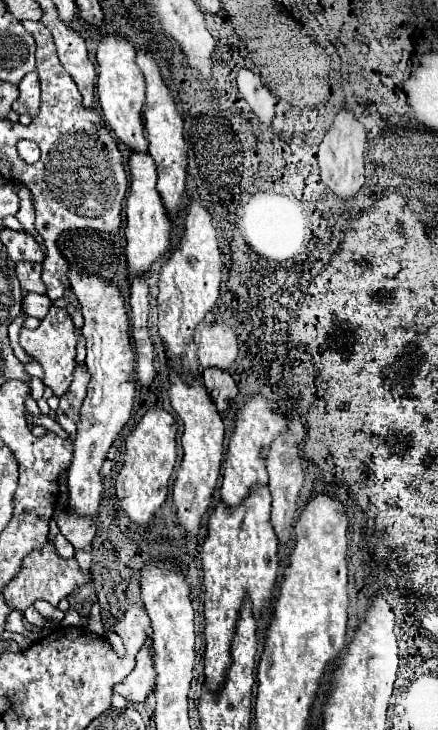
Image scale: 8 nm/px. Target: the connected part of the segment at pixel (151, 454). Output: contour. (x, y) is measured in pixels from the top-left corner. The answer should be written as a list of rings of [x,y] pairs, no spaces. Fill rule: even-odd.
[[[148,409],[136,429],[126,437],[126,459],[116,477],[116,497],[134,523],[146,523],[164,503],[168,481],[176,463],[176,419],[164,409]]]

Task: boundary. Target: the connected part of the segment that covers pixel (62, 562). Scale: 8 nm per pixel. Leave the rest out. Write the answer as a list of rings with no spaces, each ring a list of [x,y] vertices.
[[[48,541],[44,547],[38,547],[30,555],[26,555],[26,559],[22,561],[22,567],[20,567],[18,575],[8,585],[4,585],[2,593],[4,593],[6,605],[10,609],[24,613],[38,599],[48,601],[48,603],[52,603],[56,607],[64,597],[72,595],[76,589],[80,589],[82,585],[86,585],[90,581],[92,581],[92,575],[86,575],[80,569],[80,565],[78,565],[78,561],[74,557],[72,559],[62,559],[56,553],[54,543]]]

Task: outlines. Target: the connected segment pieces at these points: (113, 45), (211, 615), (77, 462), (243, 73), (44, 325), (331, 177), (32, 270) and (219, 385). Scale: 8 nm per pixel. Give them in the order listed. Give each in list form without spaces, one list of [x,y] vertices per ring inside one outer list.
[[[104,35],[98,43],[96,51],[96,63],[98,63],[98,101],[104,111],[106,125],[118,137],[128,145],[130,151],[148,151],[148,141],[144,137],[144,125],[142,125],[142,109],[146,101],[146,85],[142,71],[134,63],[134,45],[120,37],[120,35]]]
[[[256,483],[254,489],[250,491],[250,495],[236,507],[228,507],[226,503],[218,503],[212,513],[208,515],[208,533],[206,539],[200,547],[202,553],[202,569],[204,569],[204,585],[206,585],[206,595],[204,595],[204,617],[206,617],[206,629],[204,629],[204,637],[206,637],[206,685],[208,689],[216,691],[222,687],[224,679],[226,679],[226,669],[230,667],[230,645],[232,645],[232,637],[236,631],[236,621],[238,621],[238,609],[244,601],[244,597],[250,597],[252,607],[254,607],[254,617],[260,617],[260,609],[268,607],[272,601],[272,589],[276,583],[276,575],[278,575],[278,537],[272,529],[270,523],[270,491],[268,485]]]
[[[74,267],[68,269],[68,281],[76,293],[82,313],[84,313],[84,339],[86,339],[86,365],[90,371],[88,395],[80,409],[78,431],[74,437],[74,459],[68,469],[68,507],[78,511],[78,515],[92,521],[98,519],[98,505],[102,499],[102,477],[100,467],[106,461],[106,453],[112,447],[116,435],[122,431],[130,419],[134,405],[134,351],[130,343],[130,319],[126,311],[126,301],[118,285],[104,281],[98,275],[78,273]]]
[[[240,69],[236,75],[236,85],[238,91],[242,93],[242,97],[246,99],[246,103],[252,107],[252,111],[256,115],[260,115],[264,125],[272,123],[272,115],[274,115],[274,95],[270,93],[270,89],[262,83],[260,75],[252,73],[250,69]]]
[[[50,307],[48,315],[40,321],[40,327],[30,331],[30,329],[22,329],[20,331],[20,345],[26,351],[28,357],[32,357],[36,363],[42,365],[44,369],[44,379],[42,383],[46,387],[52,389],[52,393],[56,397],[62,397],[62,393],[68,391],[70,383],[72,383],[72,375],[74,375],[74,367],[76,367],[76,335],[74,335],[74,325],[70,315],[66,313],[66,309],[60,307]]]
[[[340,111],[320,143],[318,161],[322,183],[326,183],[342,199],[356,195],[358,189],[364,185],[364,149],[366,149],[364,125],[354,117],[352,111]]]
[[[16,263],[16,275],[24,291],[46,293],[46,285],[42,283],[40,273],[42,273],[42,263]]]
[[[204,369],[202,371],[202,379],[204,379],[204,385],[208,389],[208,393],[212,395],[218,411],[226,411],[230,401],[234,401],[234,397],[238,395],[238,387],[234,383],[234,379],[230,377],[228,371],[224,369]]]

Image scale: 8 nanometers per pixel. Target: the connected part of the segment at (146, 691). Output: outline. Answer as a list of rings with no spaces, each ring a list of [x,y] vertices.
[[[144,645],[138,653],[138,663],[134,671],[114,687],[116,693],[120,693],[126,699],[132,699],[134,703],[146,701],[146,697],[152,693],[156,685],[156,671],[154,671],[154,659],[152,659],[152,649]]]

